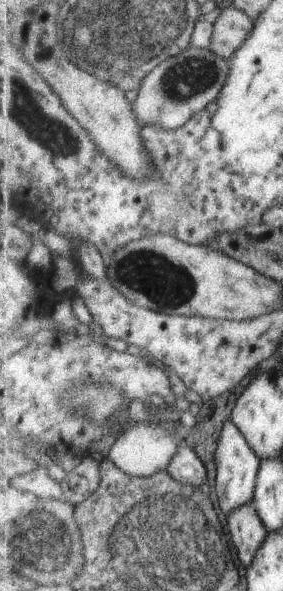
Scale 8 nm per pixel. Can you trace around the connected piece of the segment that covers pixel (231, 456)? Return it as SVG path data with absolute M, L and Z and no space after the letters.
M233 420L225 422L221 438L217 442L215 452L216 479L215 491L218 496L218 504L222 512L228 516L233 511L245 504L251 503L256 496L257 474L260 472L261 459L257 452L249 444L245 434Z

